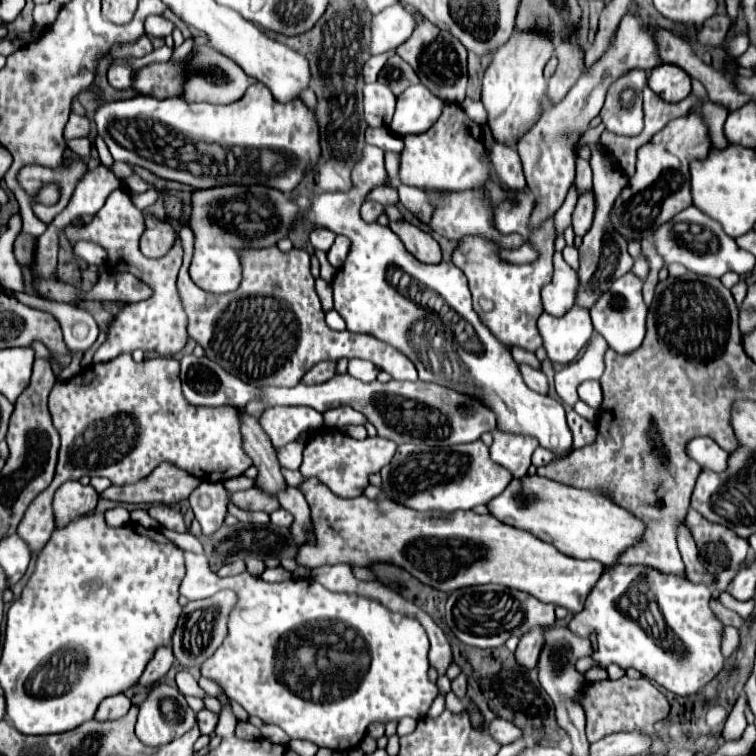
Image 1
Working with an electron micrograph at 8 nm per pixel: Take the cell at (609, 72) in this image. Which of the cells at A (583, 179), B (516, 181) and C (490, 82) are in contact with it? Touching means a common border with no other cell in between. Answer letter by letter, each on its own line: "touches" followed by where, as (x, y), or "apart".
A: touches (575, 170)
B: touches (522, 167)
C: touches (537, 119)

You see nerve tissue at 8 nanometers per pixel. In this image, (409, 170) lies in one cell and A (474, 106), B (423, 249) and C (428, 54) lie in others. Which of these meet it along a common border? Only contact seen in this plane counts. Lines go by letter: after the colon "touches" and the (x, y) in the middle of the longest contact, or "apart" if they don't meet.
A: touches (470, 118)
B: apart
C: touches (453, 102)

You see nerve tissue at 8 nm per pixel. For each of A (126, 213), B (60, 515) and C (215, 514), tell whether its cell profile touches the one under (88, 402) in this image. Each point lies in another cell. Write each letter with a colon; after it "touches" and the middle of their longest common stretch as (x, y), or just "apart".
A: touches (111, 359)
B: touches (53, 497)
C: touches (212, 481)

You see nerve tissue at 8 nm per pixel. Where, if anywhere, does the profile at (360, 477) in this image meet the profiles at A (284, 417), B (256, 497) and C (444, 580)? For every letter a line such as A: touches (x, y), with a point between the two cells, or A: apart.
A: touches (315, 430)
B: apart
C: touches (331, 489)

